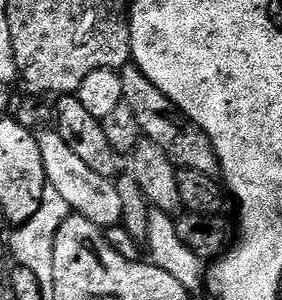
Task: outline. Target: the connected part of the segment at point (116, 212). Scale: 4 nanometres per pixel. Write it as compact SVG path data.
M49 133L48 145L47 141L41 144L40 154L44 164L44 176L50 188L58 191L62 199L66 199L69 210L90 219L90 223L99 225L101 229L107 231L112 226L119 225L122 219L122 198L118 196L116 181L111 177L98 175L98 171L86 167L86 163L82 163L82 159L78 159L78 155L70 151L70 147L60 138L59 133Z

